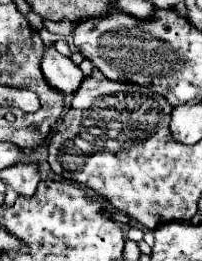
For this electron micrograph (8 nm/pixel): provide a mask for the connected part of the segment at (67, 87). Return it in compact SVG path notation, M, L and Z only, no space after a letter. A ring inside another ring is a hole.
M55 45L43 47L43 59L41 59L43 75L47 77L47 83L59 89L61 93L73 93L79 89L79 83L83 81L81 69L65 55L61 55Z

